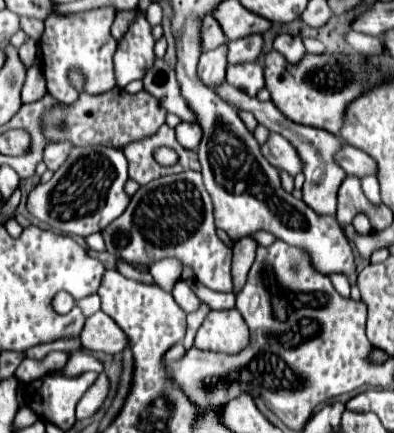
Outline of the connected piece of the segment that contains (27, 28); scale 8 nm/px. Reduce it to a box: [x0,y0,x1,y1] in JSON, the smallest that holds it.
[21,17,43,41]

